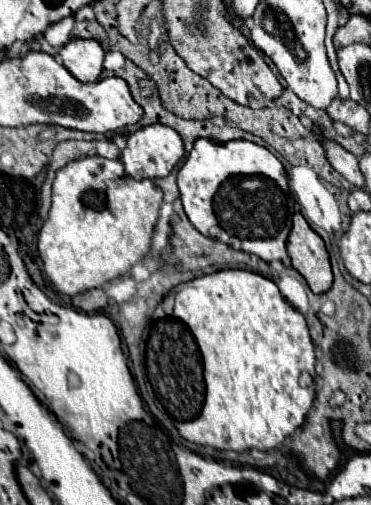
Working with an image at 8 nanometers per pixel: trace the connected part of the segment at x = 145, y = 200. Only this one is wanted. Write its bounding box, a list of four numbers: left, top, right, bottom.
[38,157,162,297]

